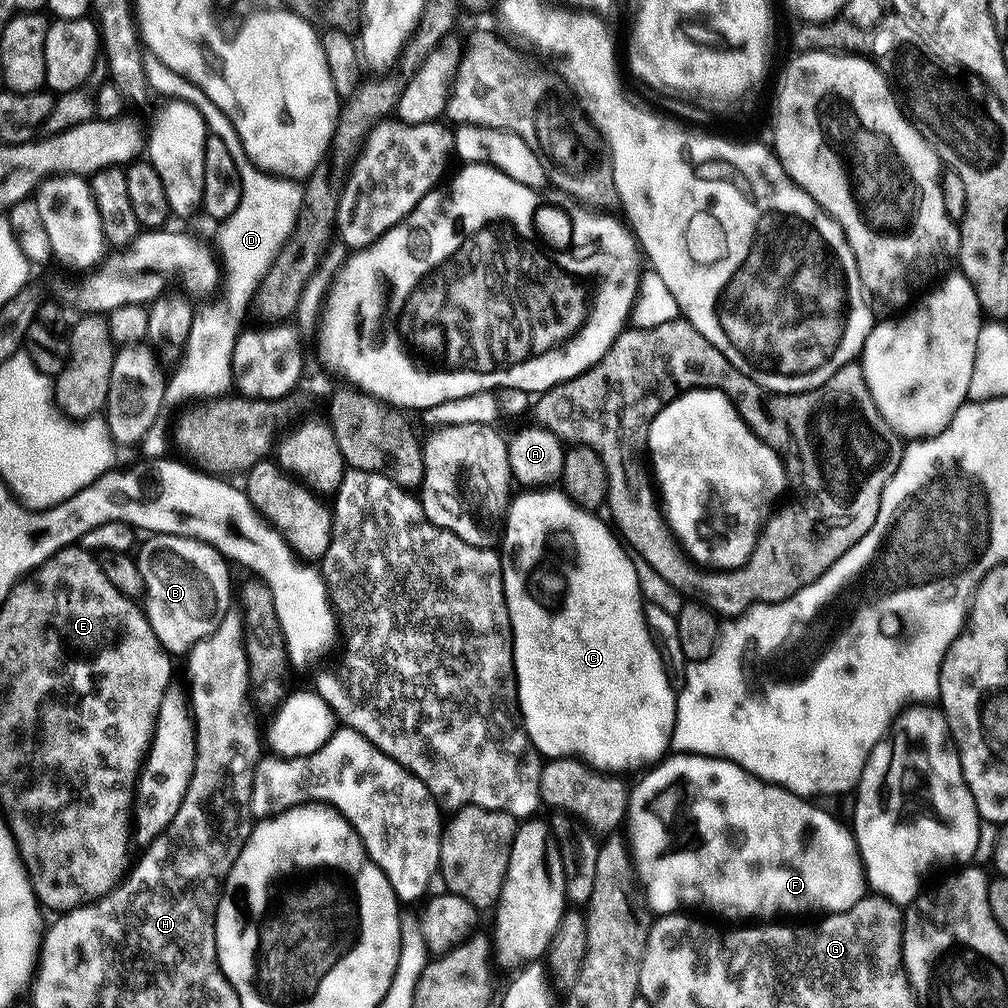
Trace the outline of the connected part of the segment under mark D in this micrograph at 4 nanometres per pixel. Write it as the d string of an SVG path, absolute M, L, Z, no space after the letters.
M145 51L144 69L146 70L146 82L153 93L160 98L173 98L185 100L202 114L204 125L209 133L222 138L226 151L234 157L234 166L238 166L238 174L242 178L242 198L238 202L238 210L227 216L219 225L220 233L214 239L219 257L222 259L222 268L226 275L222 280L222 293L224 292L224 308L204 308L195 313L190 326L190 338L186 342L184 357L180 359L176 372L167 377L165 386L165 405L184 404L187 400L207 401L209 398L220 398L225 395L227 388L234 384L232 377L232 355L234 354L234 342L242 331L240 319L244 316L248 304L253 303L256 289L260 287L266 270L274 262L274 258L282 250L282 246L290 238L290 234L296 225L296 219L302 206L303 187L297 181L288 179L287 176L279 176L265 171L244 153L242 142L238 138L238 130L202 94L194 82L182 78L166 62L162 62L152 51Z

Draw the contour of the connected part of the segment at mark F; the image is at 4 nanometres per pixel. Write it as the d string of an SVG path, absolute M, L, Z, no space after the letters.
M678 752L675 754L669 754L660 761L659 764L649 767L647 771L643 773L644 776L637 784L631 787L628 794L628 814L626 817L626 826L630 828L629 837L632 841L633 859L637 866L637 875L640 878L640 883L644 889L645 897L648 901L648 907L653 913L667 914L675 912L681 908L684 910L696 910L692 908L701 908L704 912L713 912L716 916L721 916L724 920L732 920L728 922L772 922L777 918L792 918L788 916L796 916L799 912L820 912L816 914L831 914L833 912L845 912L850 910L850 906L854 906L862 899L866 894L866 881L864 879L864 863L860 861L860 851L856 848L856 837L852 834L852 829L847 823L844 824L840 820L835 820L830 813L824 808L819 808L819 803L813 802L811 799L794 794L790 790L786 790L782 786L777 784L767 784L765 780L760 780L754 774L750 774L746 770L742 770L742 766L738 766L734 762L729 760L723 760L717 756L695 756L689 752Z

